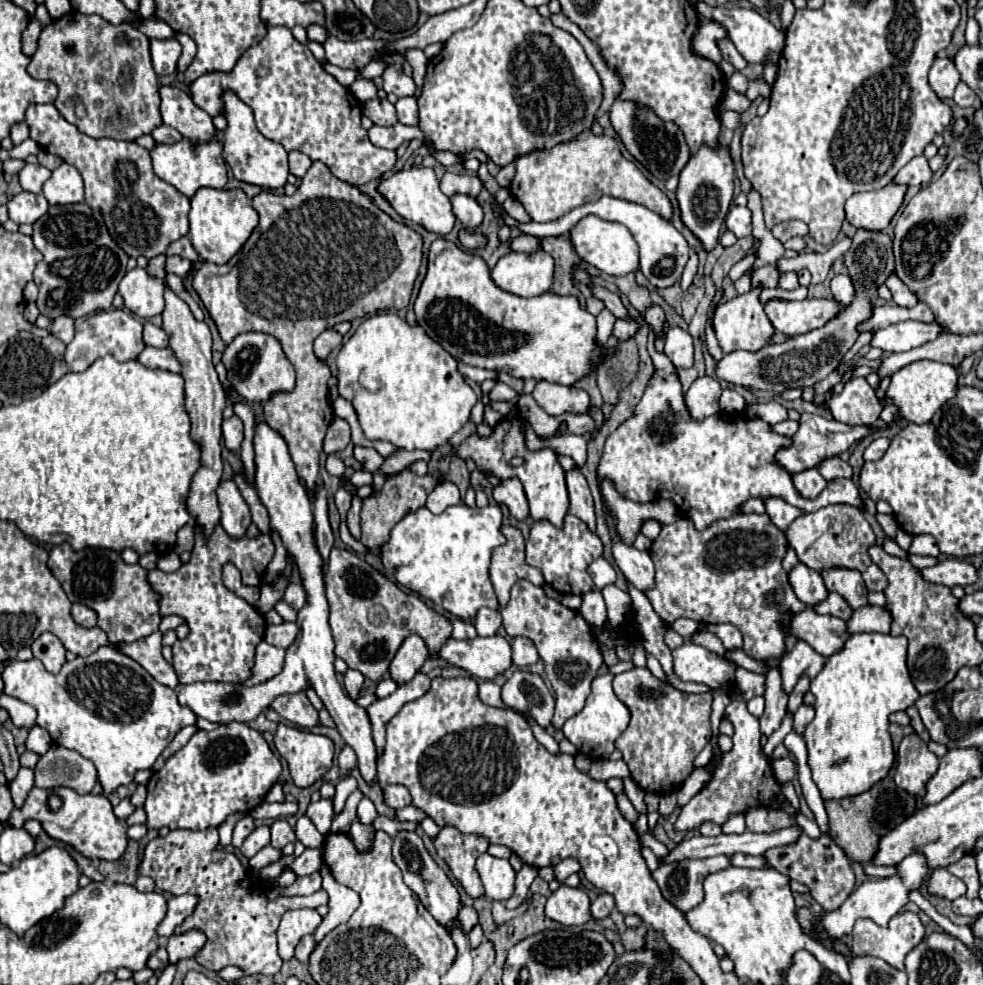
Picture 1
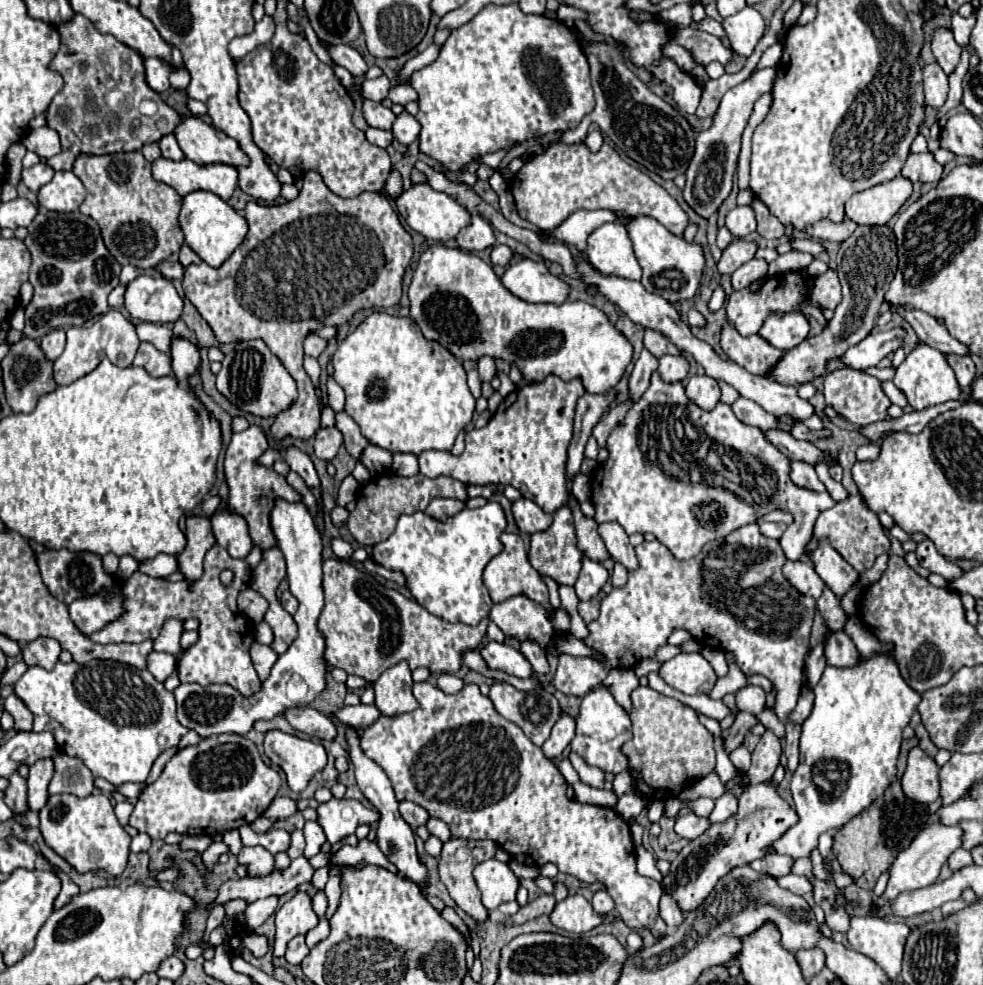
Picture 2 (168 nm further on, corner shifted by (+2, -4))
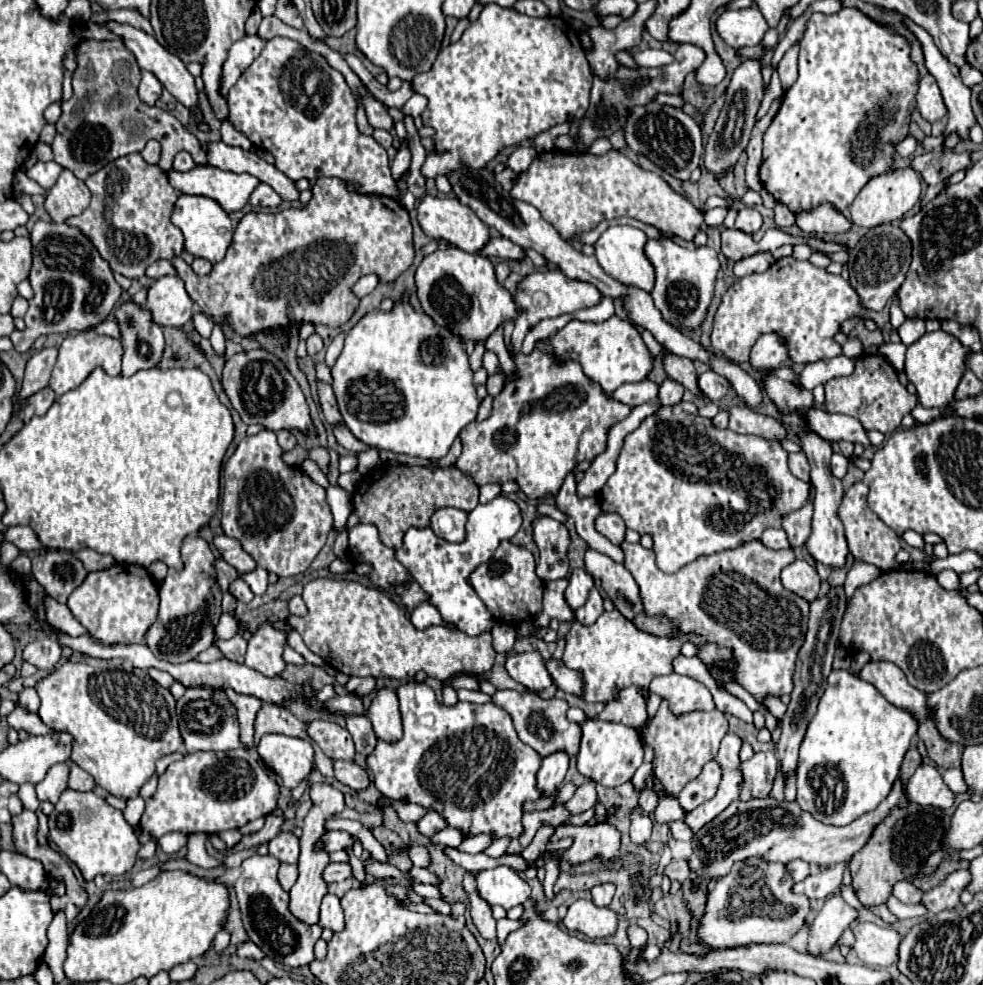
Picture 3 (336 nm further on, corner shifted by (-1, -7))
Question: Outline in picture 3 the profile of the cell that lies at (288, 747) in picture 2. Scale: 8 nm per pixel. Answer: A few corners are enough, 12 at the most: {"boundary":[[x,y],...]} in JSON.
{"boundary":[[261,737],[257,753],[289,789],[311,773],[309,741]]}

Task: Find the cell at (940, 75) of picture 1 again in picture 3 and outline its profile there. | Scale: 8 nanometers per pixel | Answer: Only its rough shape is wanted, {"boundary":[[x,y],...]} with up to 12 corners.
{"boundary":[[935,77],[919,81],[917,109],[927,121],[947,115]]}

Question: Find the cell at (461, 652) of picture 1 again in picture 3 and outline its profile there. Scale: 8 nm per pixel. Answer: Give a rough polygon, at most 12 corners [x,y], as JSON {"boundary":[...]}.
{"boundary":[[537,651],[509,655],[505,669],[529,691],[553,685]]}

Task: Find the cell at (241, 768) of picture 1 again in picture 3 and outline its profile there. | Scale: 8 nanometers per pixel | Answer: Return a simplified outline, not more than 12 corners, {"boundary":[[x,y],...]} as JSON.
{"boundary":[[247,747],[171,763],[141,829],[221,833],[265,817],[279,785]]}

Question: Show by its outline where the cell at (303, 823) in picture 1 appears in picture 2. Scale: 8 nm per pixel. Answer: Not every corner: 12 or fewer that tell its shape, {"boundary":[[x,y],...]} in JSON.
{"boundary":[[306,822],[304,856],[312,858],[326,842],[318,822]]}

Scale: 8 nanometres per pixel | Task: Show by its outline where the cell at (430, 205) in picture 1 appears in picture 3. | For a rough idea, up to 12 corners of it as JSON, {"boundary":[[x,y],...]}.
{"boundary":[[425,195],[417,221],[429,239],[467,253],[489,227],[455,197]]}

